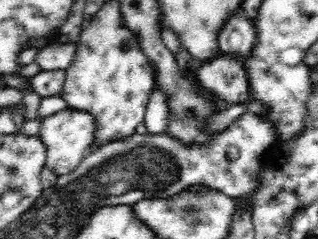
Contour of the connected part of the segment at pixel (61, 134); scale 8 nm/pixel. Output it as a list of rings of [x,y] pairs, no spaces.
[[[68,106],[65,110],[45,117],[42,120],[38,135],[47,145],[46,166],[57,176],[73,172],[87,155],[88,147],[95,142],[97,134],[97,117],[89,110]]]

